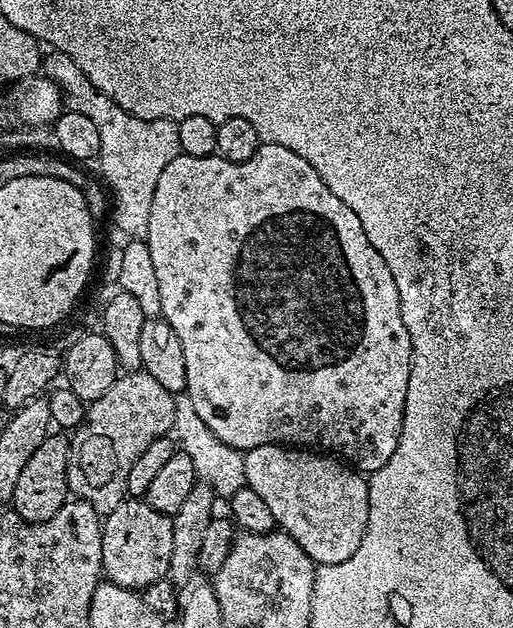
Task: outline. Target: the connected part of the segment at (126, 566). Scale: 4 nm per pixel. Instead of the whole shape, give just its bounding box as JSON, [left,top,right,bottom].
[102,497,174,593]

